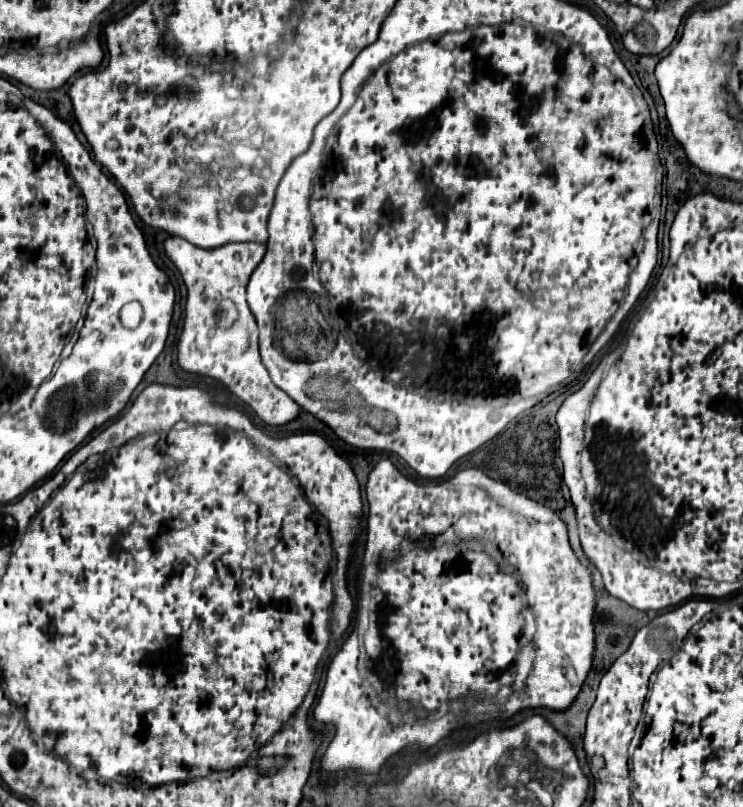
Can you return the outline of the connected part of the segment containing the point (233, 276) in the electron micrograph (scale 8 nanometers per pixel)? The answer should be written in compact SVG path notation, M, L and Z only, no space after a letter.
M171 237L165 241L169 259L177 265L187 285L185 327L179 339L179 365L185 371L221 381L233 395L243 399L267 425L283 425L295 419L301 407L273 385L257 347L257 323L245 301L245 287L265 255L261 243L227 243L217 249L201 249Z

